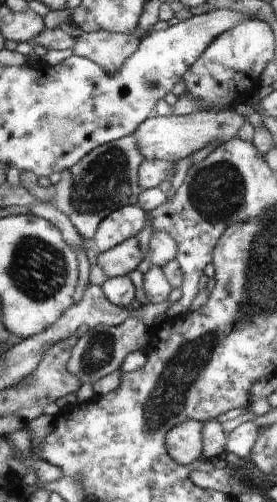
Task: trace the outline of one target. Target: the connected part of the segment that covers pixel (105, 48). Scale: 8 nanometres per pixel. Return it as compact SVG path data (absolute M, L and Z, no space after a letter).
M103 29L74 38L75 55L88 58L109 73L118 71L140 43L139 36L112 33Z

